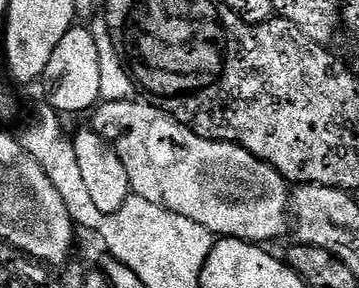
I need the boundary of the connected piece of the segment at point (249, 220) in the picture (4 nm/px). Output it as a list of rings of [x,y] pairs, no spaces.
[[[134,99],[103,102],[93,112],[95,115],[92,123],[93,130],[109,141],[120,157],[128,173],[133,194],[144,197],[144,201],[152,201],[152,205],[180,213],[180,217],[188,217],[188,221],[196,225],[204,225],[204,229],[208,229],[215,237],[270,245],[273,239],[278,239],[285,233],[286,226],[289,228],[292,223],[292,187],[279,171],[248,153],[248,149],[235,143],[217,143],[214,139],[200,137],[175,121],[171,115],[165,115],[153,103],[141,102]]]

